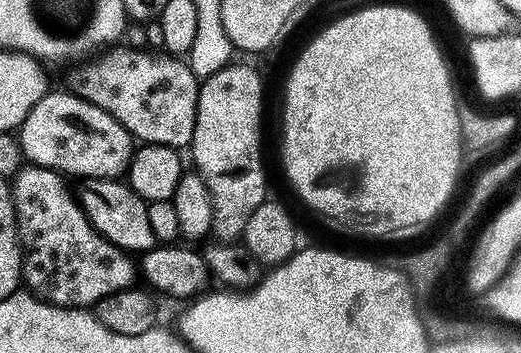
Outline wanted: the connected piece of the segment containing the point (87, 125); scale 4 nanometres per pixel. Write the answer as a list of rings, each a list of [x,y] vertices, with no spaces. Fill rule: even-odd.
[[[69,91],[45,93],[28,111],[16,136],[29,164],[55,169],[70,179],[121,178],[129,170],[136,148],[134,137],[108,111]]]

